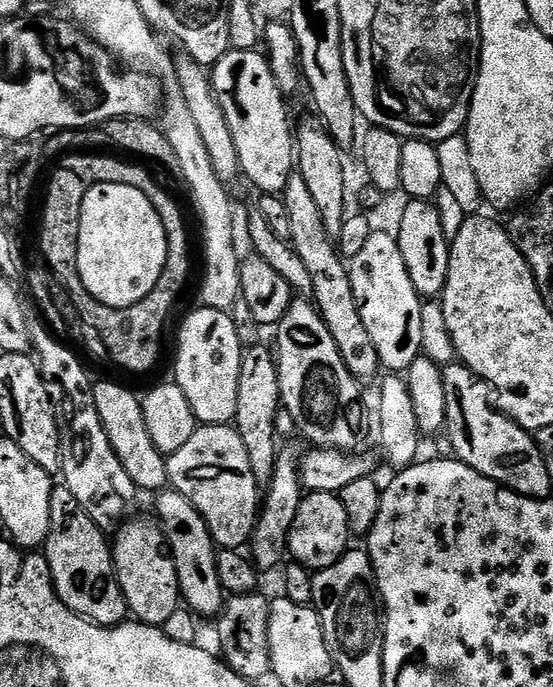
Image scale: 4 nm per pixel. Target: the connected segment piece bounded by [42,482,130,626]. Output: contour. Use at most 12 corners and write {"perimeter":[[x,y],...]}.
{"perimeter":[[62,483],[42,546],[60,601],[94,624],[129,619],[105,529]]}

